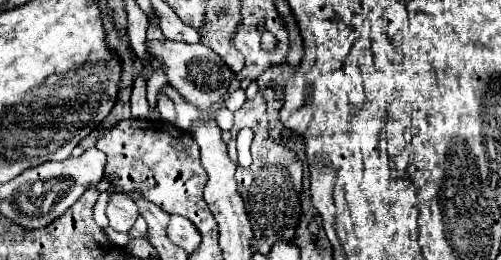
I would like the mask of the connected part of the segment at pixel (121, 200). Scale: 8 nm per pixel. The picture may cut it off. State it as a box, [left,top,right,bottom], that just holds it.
[106,188,138,232]

